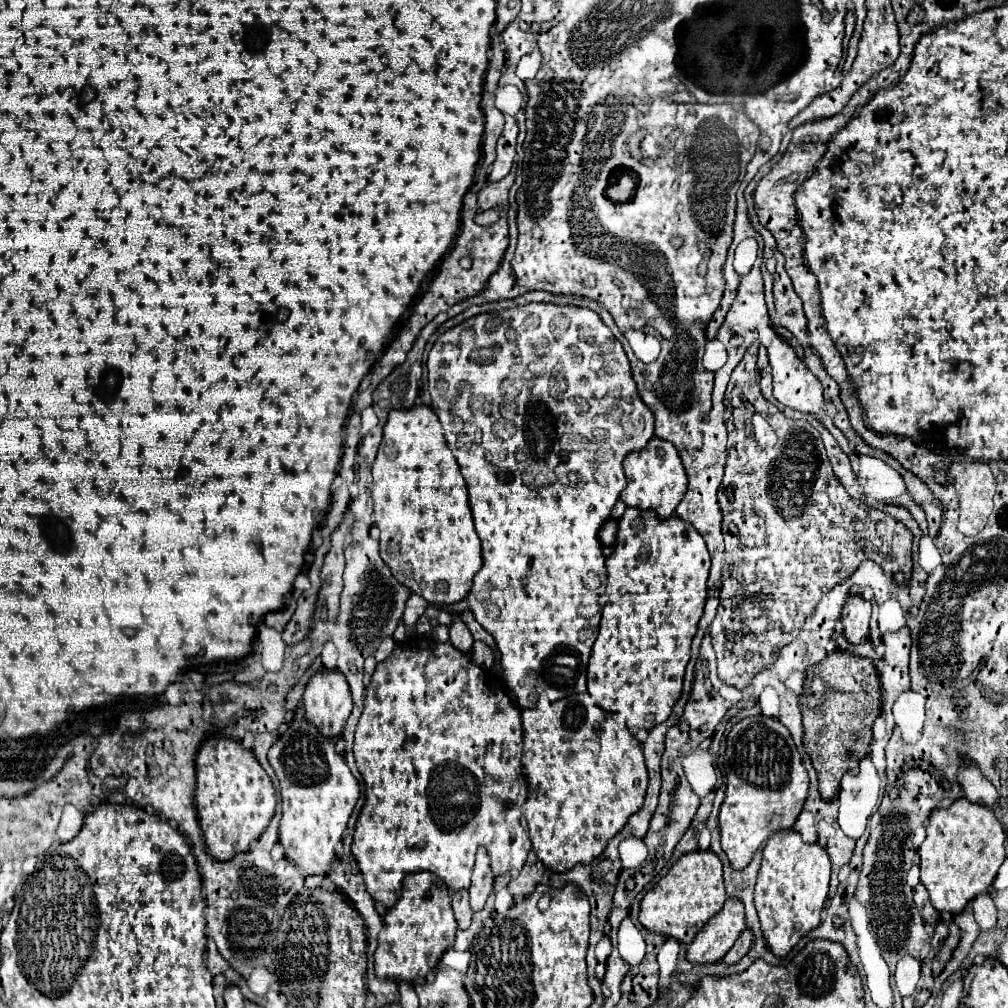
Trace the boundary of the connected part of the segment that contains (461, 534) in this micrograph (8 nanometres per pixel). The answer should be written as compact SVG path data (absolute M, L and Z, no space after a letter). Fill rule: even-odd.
M429 406L389 412L383 442L373 462L371 496L375 526L381 530L381 558L387 562L393 576L411 592L423 596L429 604L453 604L463 600L471 590L473 576L481 570L481 542L473 528L465 480L455 456L443 440L441 424Z

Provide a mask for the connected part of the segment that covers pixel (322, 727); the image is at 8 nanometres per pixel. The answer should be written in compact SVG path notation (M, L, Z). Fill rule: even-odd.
M319 670L315 672L303 694L305 718L311 720L319 732L337 738L351 714L353 702L345 676L339 670Z

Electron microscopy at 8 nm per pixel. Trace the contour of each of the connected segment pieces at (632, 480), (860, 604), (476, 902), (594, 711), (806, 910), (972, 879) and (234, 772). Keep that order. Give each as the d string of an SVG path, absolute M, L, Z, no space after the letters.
M651 438L647 446L639 452L629 452L623 460L623 470L627 476L627 488L621 492L621 500L627 506L635 508L651 508L657 512L659 518L667 518L675 512L679 500L685 496L687 490L687 474L679 460L677 448L661 438Z
M849 594L845 600L841 620L843 620L843 634L851 644L859 644L863 638L869 636L869 618L871 618L871 602L863 596Z
M479 850L477 852L477 862L473 868L473 878L469 886L469 896L471 896L471 908L481 910L485 906L487 896L493 892L493 870L487 860L487 852Z
M587 692L571 694L569 698L561 698L541 708L525 708L521 710L521 718L525 752L521 762L529 787L524 814L533 850L539 860L555 872L565 872L575 864L587 864L605 850L607 842L643 804L647 768L641 744L625 724L615 720L615 714L601 710Z
M797 830L775 832L765 848L755 884L755 908L767 946L775 956L787 956L803 934L821 920L821 908L829 892L831 860L817 842L803 842Z
M965 798L955 800L947 810L929 818L927 838L919 846L921 882L929 890L933 906L943 912L959 914L977 896L991 888L999 866L1007 858L1005 832L993 810Z
M209 736L201 742L195 754L195 808L207 850L213 858L231 860L237 852L249 850L249 844L263 834L271 816L275 814L275 804L277 798L275 798L273 782L251 750L245 750L241 742L233 738Z

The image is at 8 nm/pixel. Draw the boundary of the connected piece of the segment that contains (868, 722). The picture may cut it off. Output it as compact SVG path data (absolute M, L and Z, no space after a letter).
M835 650L805 672L803 694L799 696L803 714L803 746L811 756L819 778L819 792L833 800L839 792L841 776L857 766L869 752L871 726L881 714L881 682L873 660L859 654Z

